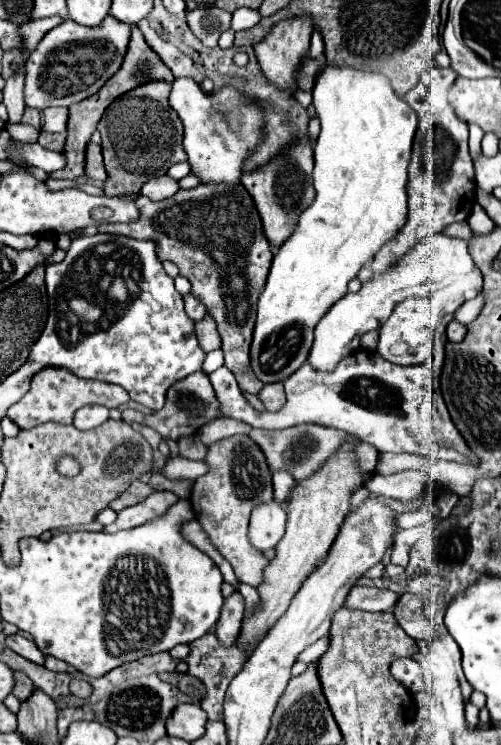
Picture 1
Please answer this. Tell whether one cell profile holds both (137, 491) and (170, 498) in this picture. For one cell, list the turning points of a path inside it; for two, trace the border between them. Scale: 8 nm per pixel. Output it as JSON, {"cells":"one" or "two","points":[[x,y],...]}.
{"cells":"two","points":[[117,512],[120,512],[123,508],[138,504],[149,494],[156,491]]}

